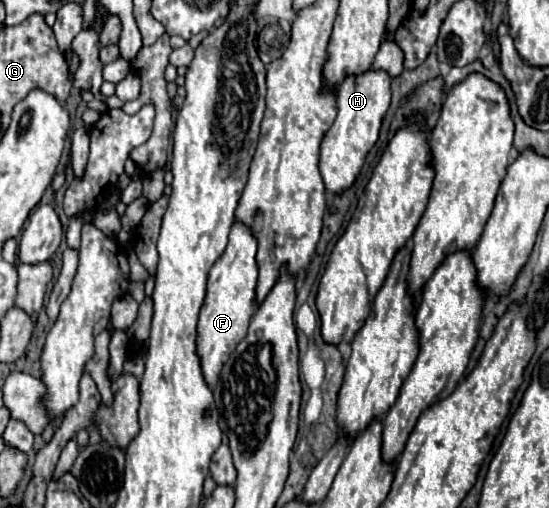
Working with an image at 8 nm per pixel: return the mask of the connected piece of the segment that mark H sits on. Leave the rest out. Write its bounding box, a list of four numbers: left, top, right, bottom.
[319,71,391,195]

